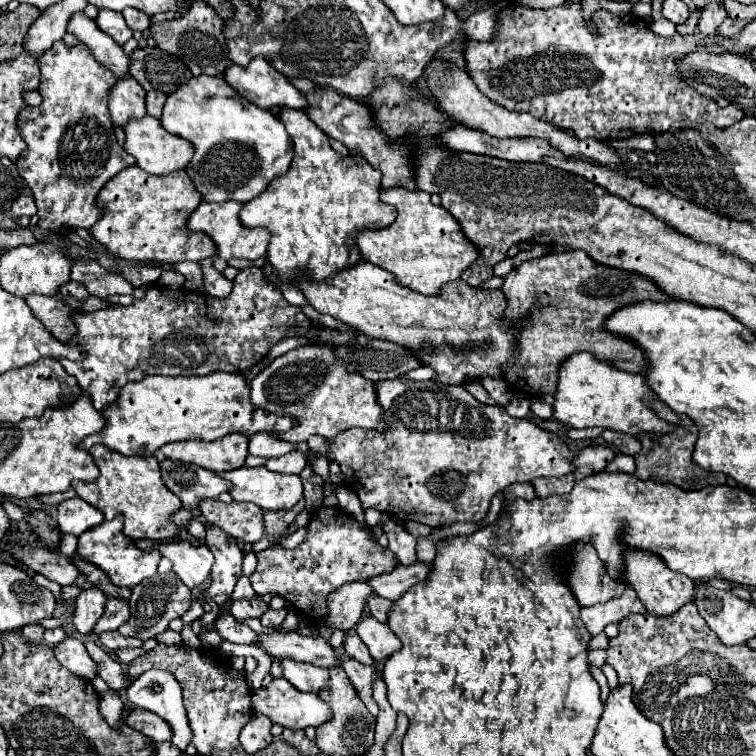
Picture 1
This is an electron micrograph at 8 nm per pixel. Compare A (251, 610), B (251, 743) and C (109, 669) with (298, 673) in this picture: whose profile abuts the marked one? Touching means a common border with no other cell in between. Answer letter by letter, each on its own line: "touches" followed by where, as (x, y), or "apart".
A: apart
B: apart
C: apart

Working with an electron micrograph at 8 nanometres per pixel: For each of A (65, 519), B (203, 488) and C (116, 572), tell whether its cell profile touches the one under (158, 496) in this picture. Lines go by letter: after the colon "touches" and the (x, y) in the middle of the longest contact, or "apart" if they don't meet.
A: touches (92, 505)
B: touches (168, 487)
C: touches (122, 525)

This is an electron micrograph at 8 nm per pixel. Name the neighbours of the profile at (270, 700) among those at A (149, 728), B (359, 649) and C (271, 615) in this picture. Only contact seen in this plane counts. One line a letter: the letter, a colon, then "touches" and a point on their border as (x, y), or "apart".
A: apart
B: apart
C: apart

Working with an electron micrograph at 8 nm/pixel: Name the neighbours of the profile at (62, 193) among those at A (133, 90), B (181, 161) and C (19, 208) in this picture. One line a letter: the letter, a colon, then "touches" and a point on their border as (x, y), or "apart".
A: touches (108, 104)
B: touches (130, 154)
C: touches (34, 201)

